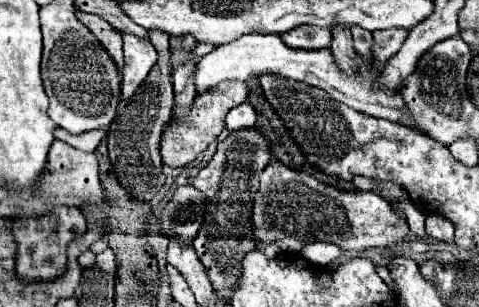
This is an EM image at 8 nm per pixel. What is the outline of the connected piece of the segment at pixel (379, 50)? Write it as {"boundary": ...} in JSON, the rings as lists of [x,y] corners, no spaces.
{"boundary":[[[383,29],[383,31],[373,31],[373,47],[371,47],[371,55],[379,65],[385,65],[385,61],[389,61],[389,57],[393,53],[397,53],[397,49],[401,49],[401,45],[405,43],[407,37],[407,29]]]}

